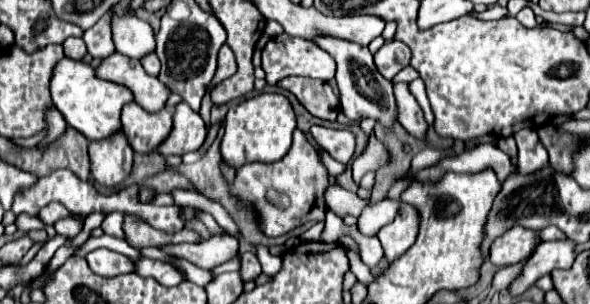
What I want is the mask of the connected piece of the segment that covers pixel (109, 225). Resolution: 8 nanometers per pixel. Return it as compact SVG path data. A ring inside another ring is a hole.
M112 212L112 214L104 216L102 230L106 234L110 234L110 236L116 236L120 240L126 240L126 236L124 236L124 214L122 212Z

